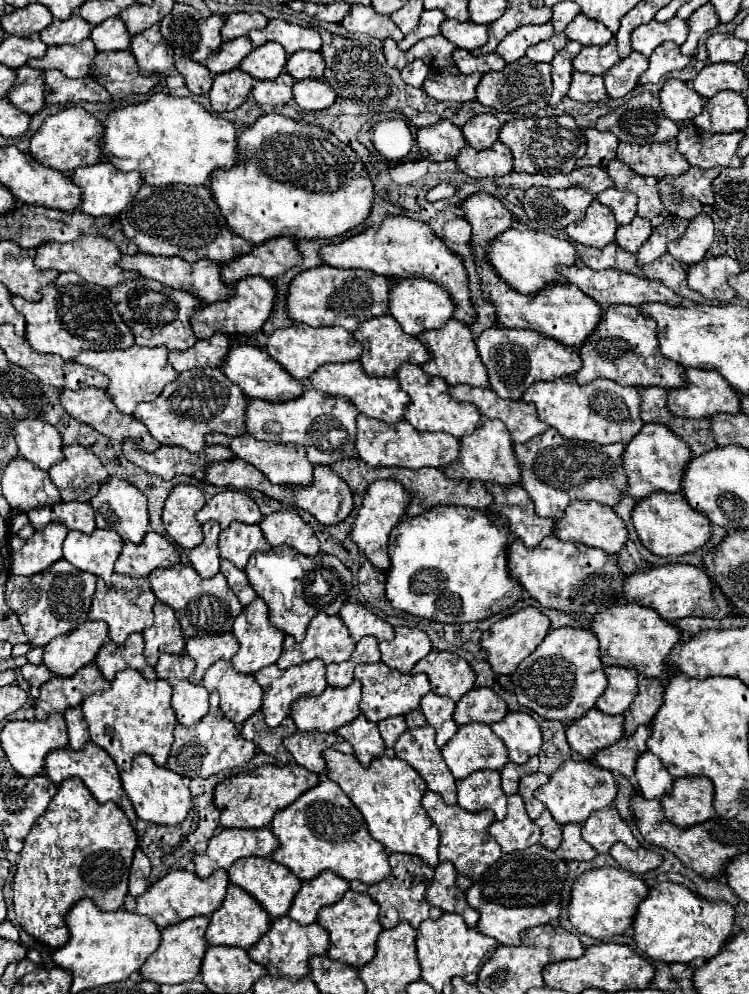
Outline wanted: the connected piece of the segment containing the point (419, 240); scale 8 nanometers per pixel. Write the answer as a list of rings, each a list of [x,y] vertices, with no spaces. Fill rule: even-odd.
[[[405,216],[385,218],[379,226],[371,226],[339,244],[325,244],[323,260],[335,268],[363,268],[391,278],[425,278],[451,292],[451,298],[455,300],[455,320],[471,324],[477,318],[461,256],[449,250],[447,244],[425,222],[415,222]]]

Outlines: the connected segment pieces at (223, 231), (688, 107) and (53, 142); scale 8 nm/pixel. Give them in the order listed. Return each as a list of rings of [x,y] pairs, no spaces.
[[[143,184],[139,196],[121,212],[119,220],[125,236],[131,238],[141,252],[151,256],[179,256],[187,262],[209,258],[225,264],[251,252],[251,244],[229,230],[209,186],[191,188],[187,184],[171,184],[155,188]]]
[[[669,78],[663,84],[659,100],[665,116],[673,122],[693,120],[703,108],[703,98],[693,88],[689,88],[689,84],[675,78]]]
[[[71,106],[71,108],[57,112],[55,116],[47,118],[47,122],[31,138],[29,154],[43,166],[49,166],[49,168],[55,168],[61,172],[73,172],[75,168],[93,166],[103,160],[103,152],[99,150],[103,136],[105,136],[103,126],[93,114],[89,114],[85,108]]]

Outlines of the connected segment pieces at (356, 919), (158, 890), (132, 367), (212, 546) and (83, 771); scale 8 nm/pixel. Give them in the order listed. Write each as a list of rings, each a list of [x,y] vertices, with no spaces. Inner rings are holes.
[[[349,890],[343,896],[343,900],[321,908],[317,922],[329,932],[331,946],[329,946],[327,956],[331,960],[337,960],[337,962],[343,962],[343,964],[349,964],[355,968],[361,968],[373,960],[375,942],[383,928],[379,924],[379,904],[375,904],[375,900],[371,900],[371,896],[357,894],[357,892]]]
[[[187,870],[169,872],[165,878],[155,882],[145,894],[137,896],[137,906],[133,912],[151,918],[163,930],[193,916],[211,916],[211,912],[219,910],[227,886],[229,886],[229,876],[225,870],[217,870],[209,878],[199,878],[197,874]]]
[[[133,344],[127,350],[111,350],[111,352],[89,350],[89,352],[81,352],[77,356],[77,362],[81,362],[81,364],[109,376],[111,382],[109,382],[107,392],[115,400],[115,406],[123,414],[133,414],[137,404],[155,400],[169,382],[177,380],[179,372],[175,372],[175,368],[171,368],[171,364],[167,362],[167,354],[169,354],[169,350],[163,348],[163,346],[159,346],[159,348],[143,348],[143,346]]]
[[[209,520],[203,524],[203,542],[199,546],[195,546],[193,550],[189,550],[187,558],[191,562],[191,566],[197,570],[199,576],[203,578],[211,578],[219,572],[219,522]]]
[[[87,742],[81,750],[71,750],[71,748],[63,748],[63,750],[53,750],[51,754],[45,756],[45,774],[47,778],[53,782],[53,784],[61,784],[63,780],[67,778],[81,778],[85,782],[85,786],[89,788],[89,792],[101,802],[109,802],[113,800],[125,814],[127,818],[131,820],[131,824],[135,824],[137,816],[133,812],[133,806],[131,806],[131,800],[127,798],[127,794],[123,792],[123,786],[121,786],[121,778],[119,778],[119,770],[115,766],[115,762],[111,760],[111,756],[97,744],[93,742]]]

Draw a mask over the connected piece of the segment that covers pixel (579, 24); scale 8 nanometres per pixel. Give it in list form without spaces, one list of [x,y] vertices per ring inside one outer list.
[[[579,14],[567,28],[565,28],[567,40],[575,40],[583,46],[601,46],[607,44],[607,40],[613,38],[611,32],[607,32],[605,24],[599,24],[583,14]]]

